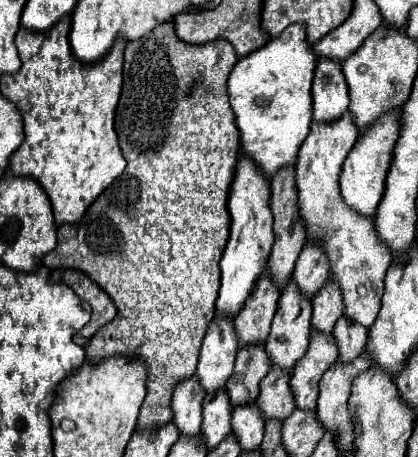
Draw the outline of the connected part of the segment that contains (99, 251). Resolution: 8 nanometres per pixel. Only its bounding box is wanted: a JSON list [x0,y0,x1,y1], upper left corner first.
[43,22,239,430]

